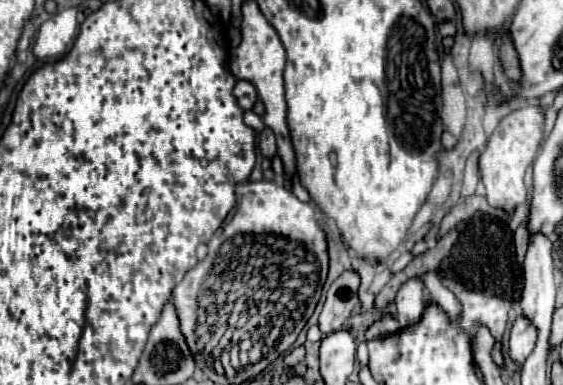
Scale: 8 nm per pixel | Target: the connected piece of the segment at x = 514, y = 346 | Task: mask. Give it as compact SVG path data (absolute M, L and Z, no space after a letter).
M519 315L513 323L513 329L511 329L511 339L509 339L509 353L511 353L511 359L519 361L519 363L525 363L525 359L533 353L535 349L535 343L537 343L537 327L535 323L525 317L525 315Z

